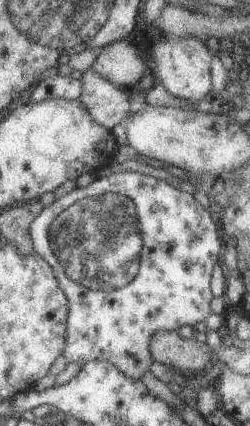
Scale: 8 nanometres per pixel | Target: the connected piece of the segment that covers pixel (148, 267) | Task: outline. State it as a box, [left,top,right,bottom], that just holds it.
[28,172,224,379]

